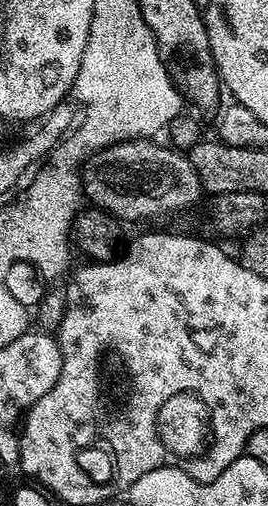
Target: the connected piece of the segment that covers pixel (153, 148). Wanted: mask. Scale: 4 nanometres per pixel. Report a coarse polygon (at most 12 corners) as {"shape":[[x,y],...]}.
{"shape":[[153,139],[93,154],[88,200],[125,221],[203,197],[184,152]]}

